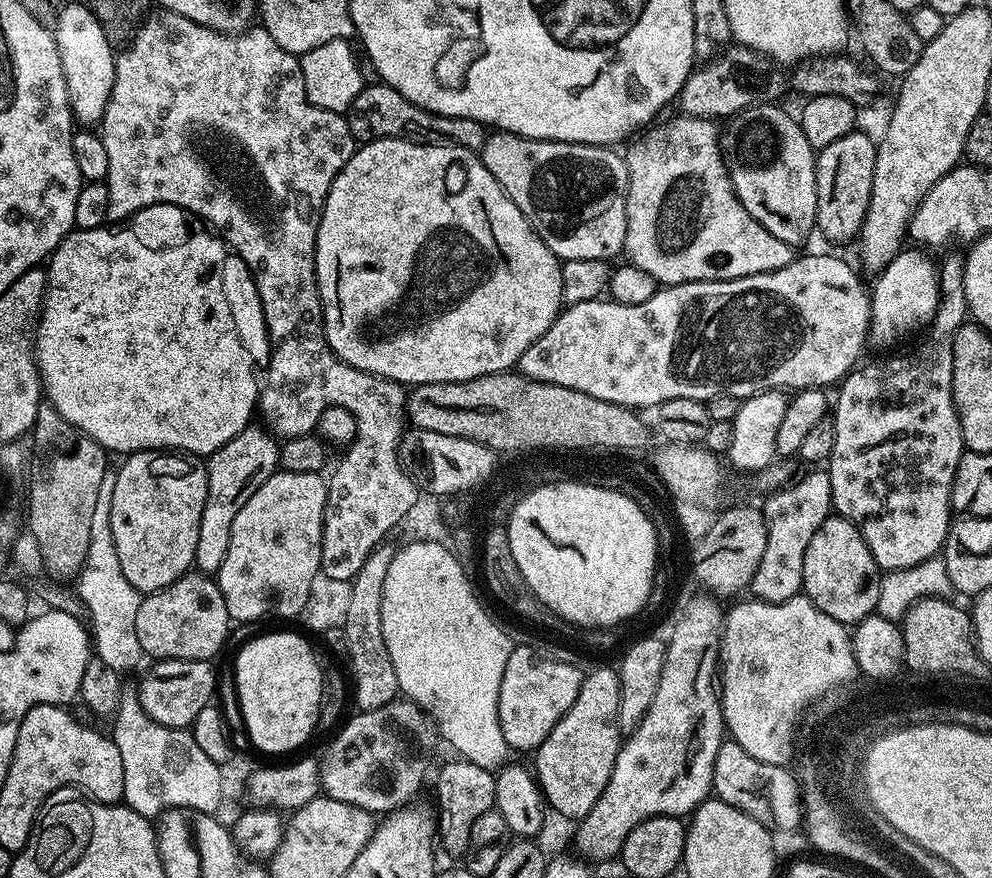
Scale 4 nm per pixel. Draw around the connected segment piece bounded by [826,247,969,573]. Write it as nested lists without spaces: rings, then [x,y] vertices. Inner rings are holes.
[[[963,247],[951,248],[938,260],[940,306],[927,333],[928,341],[909,356],[892,356],[889,360],[880,360],[877,364],[868,364],[865,368],[860,366],[849,372],[839,385],[840,397],[834,400],[834,450],[826,462],[832,487],[832,507],[855,524],[870,554],[876,559],[876,565],[885,573],[918,566],[943,549],[950,527],[952,483],[958,462],[966,451],[952,397],[952,339],[961,324],[969,319],[964,289],[966,252]]]

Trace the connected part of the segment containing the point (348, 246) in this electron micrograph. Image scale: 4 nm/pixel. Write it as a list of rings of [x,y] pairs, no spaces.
[[[369,140],[361,143],[350,158],[350,162],[346,162],[346,166],[342,166],[342,170],[336,175],[330,186],[324,207],[319,209],[318,212],[318,223],[316,225],[316,285],[320,291],[320,305],[324,307],[324,337],[328,340],[328,345],[331,346],[335,356],[358,370],[369,372],[375,376],[385,376],[387,380],[394,380],[401,386],[445,384],[446,382],[458,382],[459,380],[473,380],[479,376],[489,376],[495,372],[507,372],[515,369],[522,358],[522,354],[525,354],[530,346],[538,342],[551,329],[564,304],[562,261],[552,253],[550,246],[546,246],[544,239],[532,229],[530,222],[522,214],[522,210],[518,210],[518,206],[514,206],[512,199],[505,194],[502,186],[494,178],[494,174],[490,174],[490,170],[486,170],[486,166],[480,160],[479,155],[457,144],[415,144],[413,140]]]

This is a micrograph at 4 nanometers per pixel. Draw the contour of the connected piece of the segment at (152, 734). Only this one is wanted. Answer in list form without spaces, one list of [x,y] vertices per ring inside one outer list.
[[[125,691],[121,695],[119,704],[114,711],[114,719],[116,721],[112,724],[110,735],[112,741],[118,746],[118,754],[122,754],[122,774],[124,775],[124,798],[123,803],[127,807],[134,809],[138,814],[147,816],[149,818],[159,817],[160,813],[169,808],[187,808],[194,812],[207,812],[209,814],[215,813],[216,807],[220,804],[220,795],[224,792],[224,784],[220,781],[220,772],[222,772],[221,765],[214,763],[210,758],[206,758],[206,754],[202,754],[202,749],[198,746],[198,742],[194,742],[191,731],[186,728],[171,728],[170,726],[162,726],[162,722],[154,722],[154,718],[146,712],[140,704],[139,695],[135,691]]]

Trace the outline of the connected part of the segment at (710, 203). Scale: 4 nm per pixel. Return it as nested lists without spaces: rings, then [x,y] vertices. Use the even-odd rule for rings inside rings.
[[[679,115],[665,124],[649,127],[627,145],[628,197],[624,239],[627,259],[646,270],[660,286],[689,284],[695,280],[733,280],[785,268],[794,259],[793,245],[774,238],[774,234],[762,227],[737,198],[722,151],[721,129],[716,129],[712,125],[715,123],[703,116]]]

